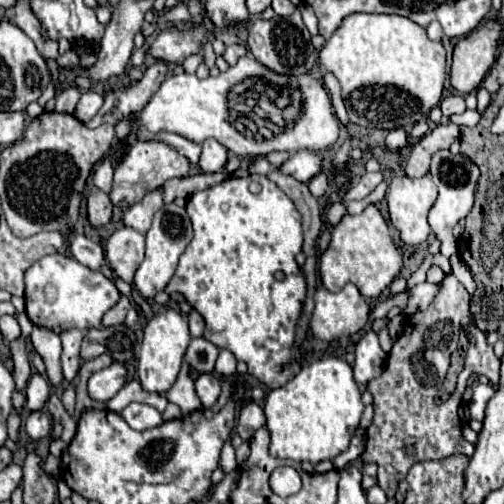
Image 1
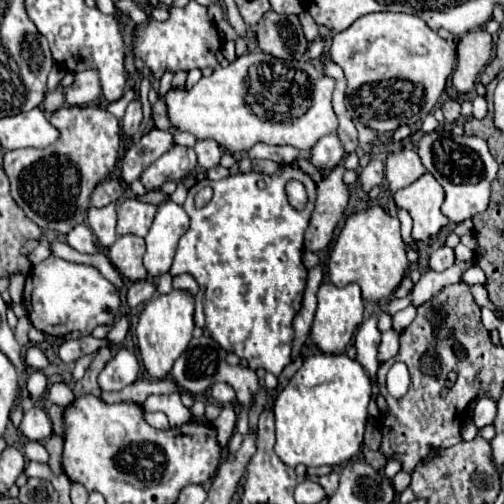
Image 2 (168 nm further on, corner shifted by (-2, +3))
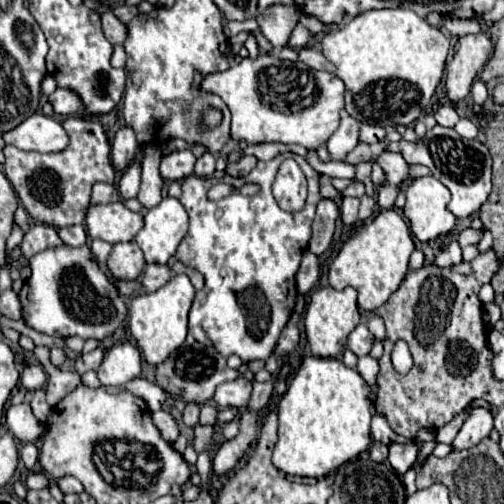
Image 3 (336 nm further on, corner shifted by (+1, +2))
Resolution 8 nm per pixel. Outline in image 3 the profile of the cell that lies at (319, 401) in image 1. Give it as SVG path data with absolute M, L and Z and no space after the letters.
M305 357L297 373L293 375L289 389L279 401L279 441L273 449L273 465L287 475L307 475L323 477L343 463L355 459L359 453L367 451L371 443L369 425L371 425L371 403L369 403L369 385L359 375L359 371L345 367L339 359L325 357Z

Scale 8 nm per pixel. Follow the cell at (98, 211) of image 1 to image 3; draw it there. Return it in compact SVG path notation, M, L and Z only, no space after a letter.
M95 183L93 193L91 193L91 203L93 205L107 205L117 201L117 189L109 183Z

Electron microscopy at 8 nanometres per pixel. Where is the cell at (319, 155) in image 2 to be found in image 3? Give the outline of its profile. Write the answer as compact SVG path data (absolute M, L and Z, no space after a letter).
M345 117L337 127L337 131L325 143L329 159L343 161L345 155L357 147L357 135L359 135L359 123L353 117Z

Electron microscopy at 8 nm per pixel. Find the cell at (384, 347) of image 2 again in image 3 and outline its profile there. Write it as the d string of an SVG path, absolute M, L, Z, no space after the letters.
M365 355L365 359L359 359L359 373L361 377L367 381L367 385L371 387L371 401L375 403L377 399L377 373L379 373L379 361L371 355Z

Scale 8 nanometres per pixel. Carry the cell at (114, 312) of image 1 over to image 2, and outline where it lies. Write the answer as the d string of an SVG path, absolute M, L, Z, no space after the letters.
M154 280L134 282L134 284L128 288L128 306L130 306L130 308L138 308L140 304L146 304L154 294L156 294L156 284L154 284Z

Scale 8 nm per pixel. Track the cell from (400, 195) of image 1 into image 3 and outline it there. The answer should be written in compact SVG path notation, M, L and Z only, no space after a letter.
M433 175L415 179L409 185L405 197L407 203L403 213L409 219L411 233L419 241L435 239L453 229L457 219L447 211L447 203L451 199L449 189L441 185Z

